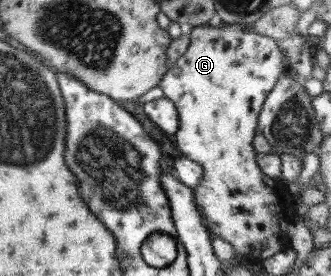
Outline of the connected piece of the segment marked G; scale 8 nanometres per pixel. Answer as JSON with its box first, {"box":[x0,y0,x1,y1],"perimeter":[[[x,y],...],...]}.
{"box":[158,23,296,260],"perimeter":[[[228,23],[222,28],[215,28],[206,25],[199,25],[193,27],[189,33],[189,43],[186,50],[175,60],[174,63],[169,65],[169,69],[162,75],[158,86],[163,92],[163,97],[167,98],[177,110],[177,119],[179,122],[177,131],[173,136],[176,136],[176,148],[182,152],[185,158],[196,162],[196,164],[202,167],[203,173],[200,182],[193,188],[194,202],[197,209],[201,214],[203,225],[210,232],[212,237],[218,236],[222,240],[228,242],[234,249],[237,256],[248,258],[258,258],[258,260],[264,260],[280,252],[283,248],[288,246],[287,228],[292,222],[293,212],[295,211],[296,199],[283,186],[281,179],[270,179],[266,176],[256,165],[255,150],[252,148],[251,142],[253,136],[257,130],[257,114],[259,113],[261,104],[266,98],[266,95],[270,92],[270,89],[274,86],[274,83],[281,76],[281,73],[288,70],[285,58],[283,54],[276,46],[276,41],[272,40],[269,36],[262,36],[252,29],[244,28],[244,25]]]}

